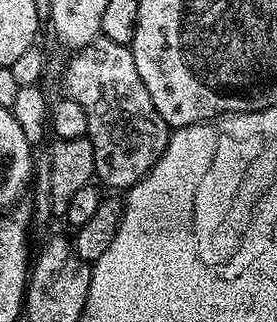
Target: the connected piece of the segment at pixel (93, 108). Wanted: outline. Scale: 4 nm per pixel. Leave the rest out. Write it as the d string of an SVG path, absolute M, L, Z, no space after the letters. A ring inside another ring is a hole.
M101 35L68 57L71 58L63 69L63 85L67 88L64 90L66 96L81 103L85 119L89 119L86 136L93 143L95 177L104 186L126 191L161 159L169 127L165 119L157 115L157 107L153 107L149 91L145 91L145 83L141 83L141 75L137 75L137 63L133 63L128 46L113 43Z

